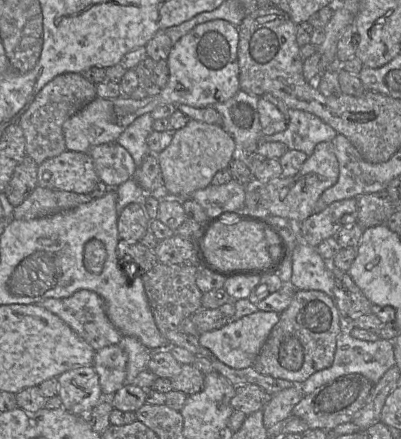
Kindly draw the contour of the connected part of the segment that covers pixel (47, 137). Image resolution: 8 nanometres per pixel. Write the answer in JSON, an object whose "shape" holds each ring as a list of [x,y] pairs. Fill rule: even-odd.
{"shape":[[[81,73],[60,74],[48,82],[17,122],[24,132],[26,155],[39,165],[44,160],[66,151],[63,124],[96,97],[96,84]]]}

